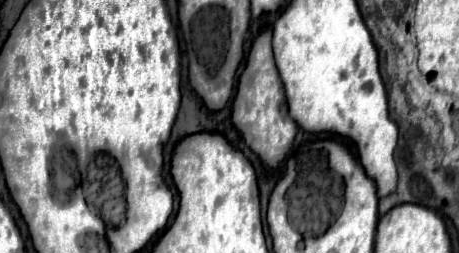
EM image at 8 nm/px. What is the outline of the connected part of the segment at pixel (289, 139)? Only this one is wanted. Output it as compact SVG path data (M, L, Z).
M263 27L249 49L247 65L239 77L237 95L233 99L231 117L235 127L241 131L245 143L263 159L263 163L275 169L283 161L287 149L293 143L293 137L297 133L297 123L289 117L283 83L279 79L279 73L273 61L271 27Z

